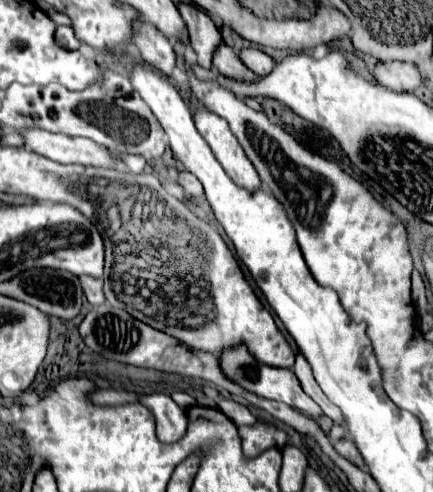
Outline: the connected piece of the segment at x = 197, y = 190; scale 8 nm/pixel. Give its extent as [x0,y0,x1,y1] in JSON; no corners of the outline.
[179,172,203,198]

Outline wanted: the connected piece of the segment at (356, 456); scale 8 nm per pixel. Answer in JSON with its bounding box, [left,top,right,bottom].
[335,438,365,468]

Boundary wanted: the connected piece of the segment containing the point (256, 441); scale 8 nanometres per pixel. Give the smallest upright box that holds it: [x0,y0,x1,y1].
[238,420,289,458]

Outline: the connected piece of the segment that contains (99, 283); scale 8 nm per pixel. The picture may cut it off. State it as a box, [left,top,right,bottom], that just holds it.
[81,276,105,306]

